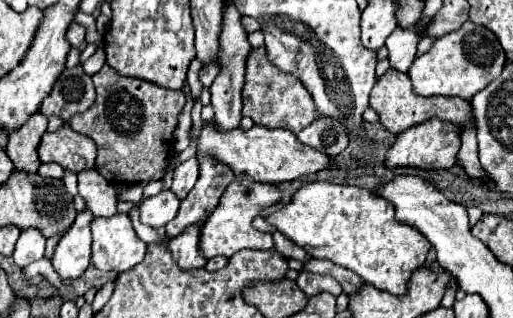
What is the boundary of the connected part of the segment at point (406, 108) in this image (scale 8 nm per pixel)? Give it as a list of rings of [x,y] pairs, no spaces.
[[[390,69],[384,77],[380,77],[370,93],[370,107],[378,113],[380,123],[386,131],[398,135],[414,125],[420,125],[428,119],[440,119],[440,121],[450,121],[452,125],[456,125],[460,131],[464,131],[470,123],[474,125],[474,115],[472,115],[472,107],[470,101],[466,99],[428,99],[428,97],[420,97],[414,93],[412,89],[412,81],[408,77],[408,73]]]

